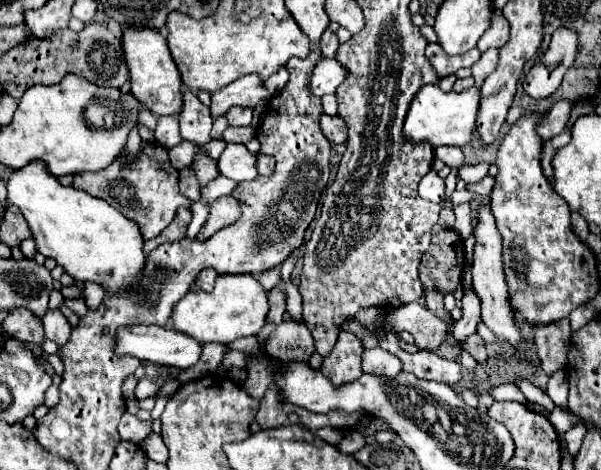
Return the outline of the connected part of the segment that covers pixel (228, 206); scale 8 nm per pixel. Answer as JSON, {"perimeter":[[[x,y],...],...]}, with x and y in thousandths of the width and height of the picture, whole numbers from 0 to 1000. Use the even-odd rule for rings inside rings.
{"perimeter":[[[369,417],[366,426],[359,426],[349,443],[349,460],[343,468],[343,477],[333,485],[329,494],[329,511],[339,515],[346,511],[346,502],[353,502],[356,494],[363,494],[366,485],[376,485],[379,477],[389,477],[399,460],[399,434],[393,426],[386,426],[386,417]]]}

